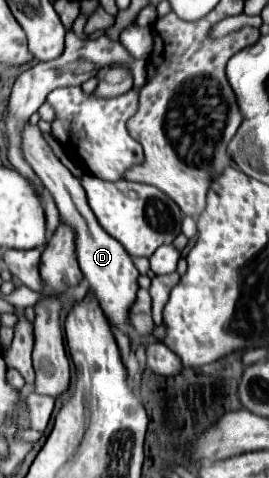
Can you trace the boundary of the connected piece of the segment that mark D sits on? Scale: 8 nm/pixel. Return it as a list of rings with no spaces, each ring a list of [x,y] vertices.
[[[28,123],[22,137],[24,137],[22,151],[26,155],[26,161],[32,165],[34,173],[40,177],[40,181],[46,185],[46,189],[52,193],[54,203],[60,211],[60,221],[74,231],[76,259],[78,259],[78,265],[80,265],[84,279],[88,281],[88,285],[96,293],[96,299],[100,301],[100,307],[110,317],[110,321],[118,327],[128,327],[126,313],[136,299],[136,291],[138,291],[136,279],[140,275],[138,269],[134,267],[126,249],[98,225],[98,221],[96,221],[96,217],[86,201],[86,193],[80,185],[80,181],[56,159],[56,155],[50,151],[48,143],[44,141],[40,129],[36,125]]]

